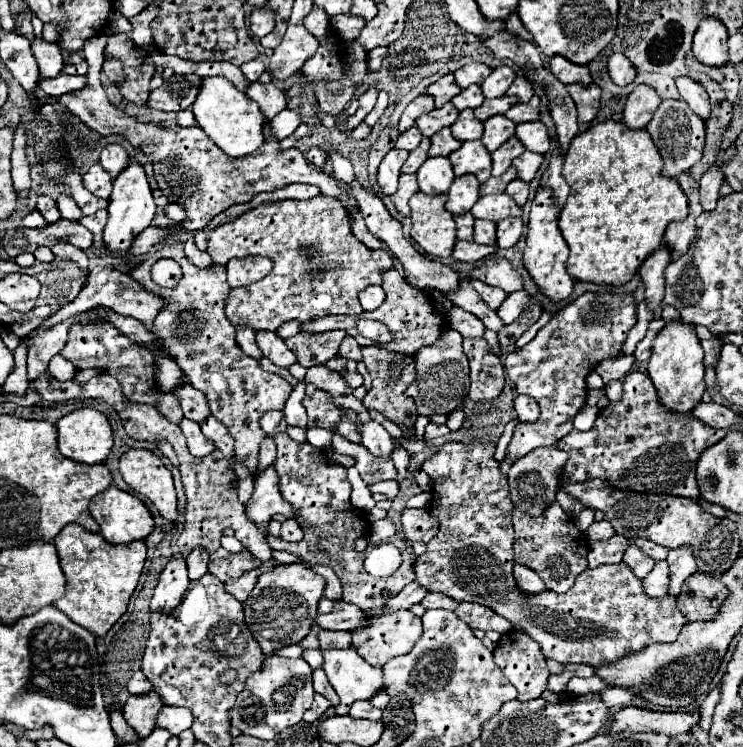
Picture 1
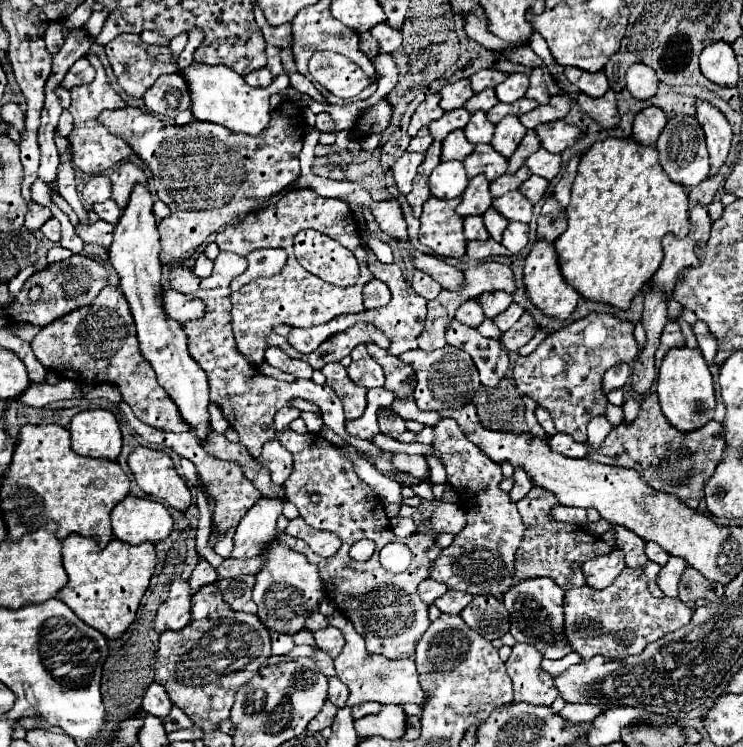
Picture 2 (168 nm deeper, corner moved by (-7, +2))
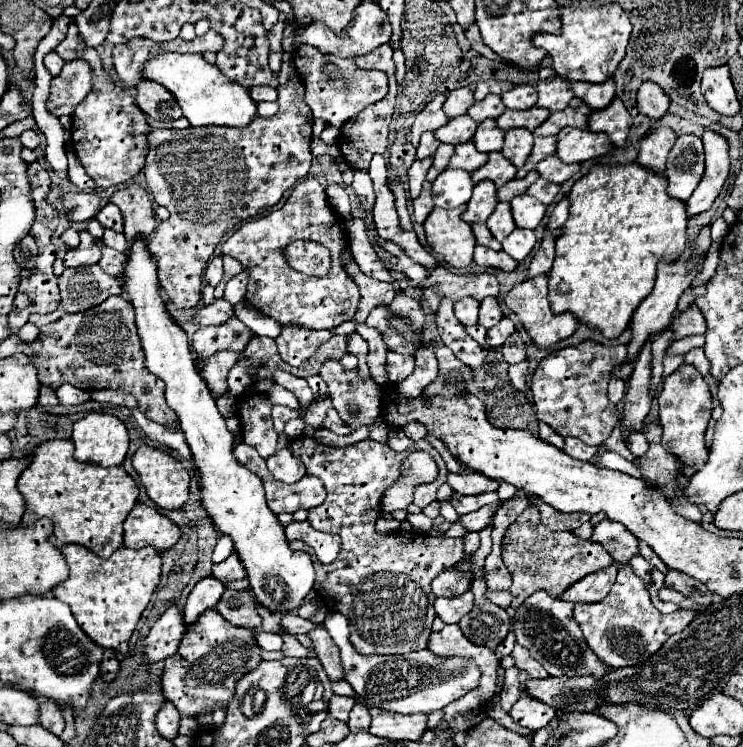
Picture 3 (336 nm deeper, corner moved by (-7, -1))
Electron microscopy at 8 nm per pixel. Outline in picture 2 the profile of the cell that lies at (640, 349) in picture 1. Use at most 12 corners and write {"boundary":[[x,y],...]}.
{"boundary":[[669,322],[661,336],[655,358],[663,360],[667,350],[685,346],[677,322]]}

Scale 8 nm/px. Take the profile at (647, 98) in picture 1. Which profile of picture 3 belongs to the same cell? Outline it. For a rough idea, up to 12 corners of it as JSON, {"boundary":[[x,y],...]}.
{"boundary":[[657,127],[639,141],[637,163],[661,173],[677,135]]}

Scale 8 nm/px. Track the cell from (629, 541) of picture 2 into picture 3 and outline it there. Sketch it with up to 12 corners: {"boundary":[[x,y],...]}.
{"boundary":[[609,519],[595,525],[601,543],[617,565],[639,555],[639,539]]}

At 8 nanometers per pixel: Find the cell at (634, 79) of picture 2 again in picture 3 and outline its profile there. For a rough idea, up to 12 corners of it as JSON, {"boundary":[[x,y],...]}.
{"boundary":[[641,83],[637,109],[659,119],[669,97],[657,83]]}

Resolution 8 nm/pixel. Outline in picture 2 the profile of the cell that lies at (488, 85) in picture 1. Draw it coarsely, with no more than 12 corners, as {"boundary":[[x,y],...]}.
{"boundary":[[509,74],[495,92],[501,102],[515,102],[525,96],[529,78]]}

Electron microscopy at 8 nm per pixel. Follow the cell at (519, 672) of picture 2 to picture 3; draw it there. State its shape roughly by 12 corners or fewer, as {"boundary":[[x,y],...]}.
{"boundary":[[519,671],[521,697],[511,709],[511,717],[521,727],[537,731],[545,727],[555,709],[539,699],[529,699],[523,683],[527,671]]}

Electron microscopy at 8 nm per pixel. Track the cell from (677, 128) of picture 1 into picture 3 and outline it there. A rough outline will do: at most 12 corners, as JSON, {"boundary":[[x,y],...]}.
{"boundary":[[679,135],[667,157],[667,193],[687,201],[705,169],[703,143]]}

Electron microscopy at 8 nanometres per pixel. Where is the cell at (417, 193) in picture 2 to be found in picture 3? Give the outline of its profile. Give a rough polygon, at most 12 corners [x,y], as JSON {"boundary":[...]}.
{"boundary":[[425,181],[421,195],[413,199],[415,219],[423,223],[433,209],[431,183]]}

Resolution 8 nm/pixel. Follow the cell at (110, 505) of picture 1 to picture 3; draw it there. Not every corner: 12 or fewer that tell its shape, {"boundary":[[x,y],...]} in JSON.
{"boundary":[[137,503],[125,519],[125,547],[165,551],[181,531]]}

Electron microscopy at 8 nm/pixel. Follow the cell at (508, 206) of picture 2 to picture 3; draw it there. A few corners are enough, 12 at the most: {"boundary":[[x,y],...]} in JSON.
{"boundary":[[531,195],[511,199],[517,227],[535,229],[545,205]]}

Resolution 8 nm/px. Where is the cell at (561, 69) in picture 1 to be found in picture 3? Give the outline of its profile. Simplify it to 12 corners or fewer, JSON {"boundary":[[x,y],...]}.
{"boundary":[[615,81],[571,83],[571,91],[591,109],[615,97]]}

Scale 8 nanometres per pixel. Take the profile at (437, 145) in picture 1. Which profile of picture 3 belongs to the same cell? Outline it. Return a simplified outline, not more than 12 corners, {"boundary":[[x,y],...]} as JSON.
{"boundary":[[471,141],[455,145],[449,167],[475,171],[487,161]]}

